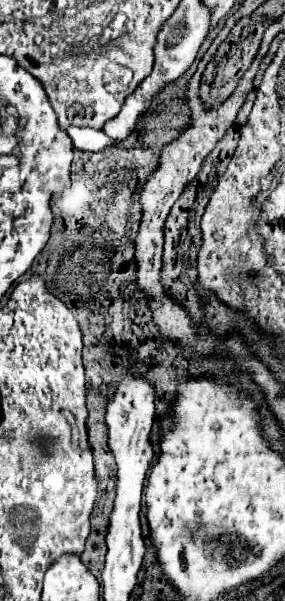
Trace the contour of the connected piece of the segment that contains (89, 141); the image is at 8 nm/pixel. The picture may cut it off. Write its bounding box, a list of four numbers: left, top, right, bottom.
[68,126,112,152]

